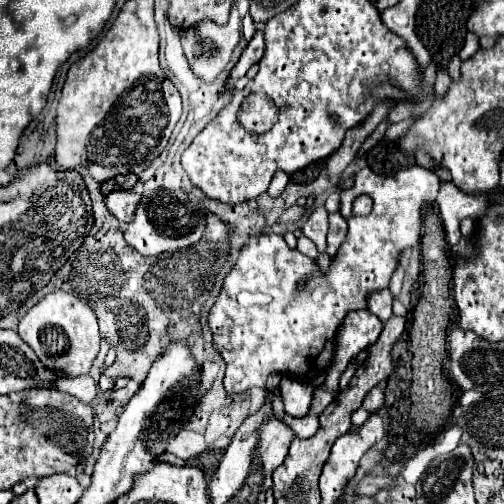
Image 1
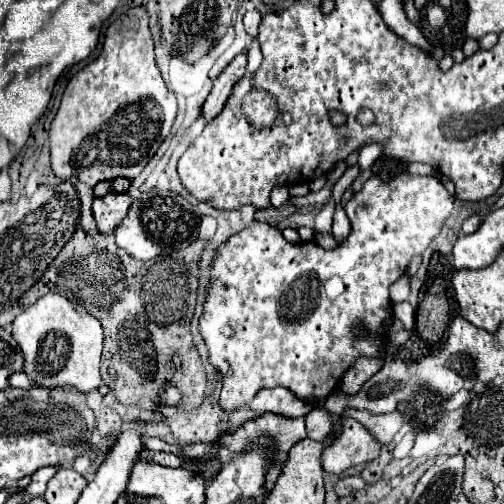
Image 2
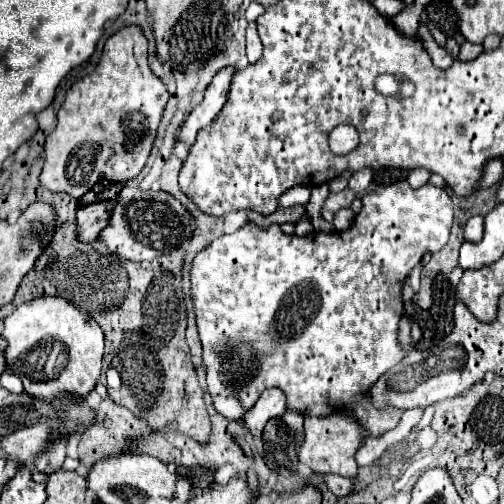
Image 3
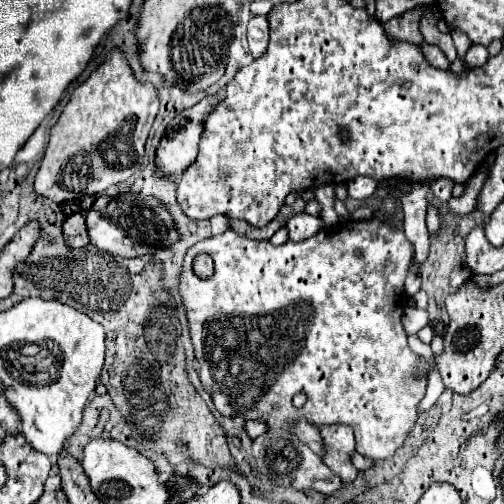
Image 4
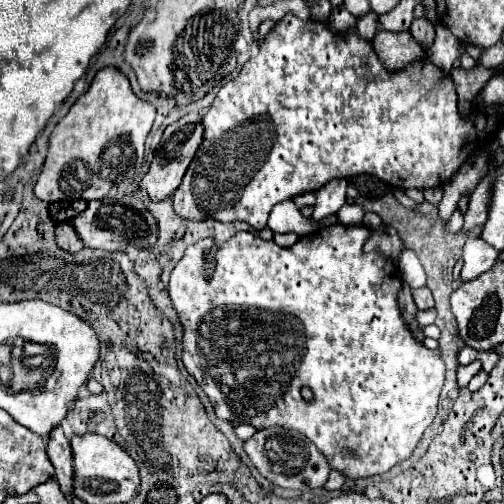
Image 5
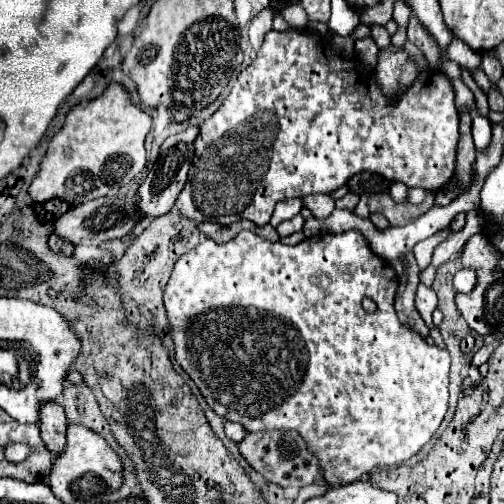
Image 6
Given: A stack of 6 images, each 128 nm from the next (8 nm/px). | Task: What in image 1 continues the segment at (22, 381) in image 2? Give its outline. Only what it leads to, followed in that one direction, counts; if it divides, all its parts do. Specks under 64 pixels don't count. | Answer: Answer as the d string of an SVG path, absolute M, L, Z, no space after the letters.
M84 374L84 376L78 376L78 378L62 378L56 382L58 390L64 390L72 396L76 396L78 400L84 400L84 402L92 402L98 394L98 386L96 382L92 380L90 374Z

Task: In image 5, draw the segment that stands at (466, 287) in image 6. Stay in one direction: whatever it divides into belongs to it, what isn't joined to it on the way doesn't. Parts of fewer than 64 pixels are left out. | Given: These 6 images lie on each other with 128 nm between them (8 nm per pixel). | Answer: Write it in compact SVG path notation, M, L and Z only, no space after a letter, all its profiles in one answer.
M480 236L468 238L466 246L464 246L464 254L462 254L462 260L464 260L462 282L488 272L496 264L498 256L500 256L500 252L494 250L492 246L488 246Z

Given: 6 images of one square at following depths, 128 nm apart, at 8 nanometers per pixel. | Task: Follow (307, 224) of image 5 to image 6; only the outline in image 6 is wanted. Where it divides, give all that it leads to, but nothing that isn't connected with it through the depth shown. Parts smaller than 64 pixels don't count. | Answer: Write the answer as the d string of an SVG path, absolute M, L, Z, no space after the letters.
M292 198L292 200L282 200L280 204L276 204L274 208L274 214L270 218L270 226L278 226L290 218L294 218L302 208L302 200L300 198Z

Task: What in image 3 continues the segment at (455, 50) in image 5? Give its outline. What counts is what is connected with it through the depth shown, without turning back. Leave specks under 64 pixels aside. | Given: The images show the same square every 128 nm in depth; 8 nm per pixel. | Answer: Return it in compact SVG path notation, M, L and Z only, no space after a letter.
M422 20L420 26L418 26L418 38L422 40L424 48L428 50L430 58L434 60L434 64L436 64L438 68L450 68L450 66L452 66L452 62L454 62L452 56L450 56L444 48L440 48L440 46L434 42L434 38L432 38L428 26L426 26L426 20Z

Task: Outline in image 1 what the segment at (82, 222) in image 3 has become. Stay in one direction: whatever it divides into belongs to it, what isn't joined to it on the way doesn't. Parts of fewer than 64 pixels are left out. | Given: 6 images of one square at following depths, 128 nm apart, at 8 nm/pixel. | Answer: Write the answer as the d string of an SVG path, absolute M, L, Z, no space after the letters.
M114 190L114 192L110 192L106 196L106 204L108 204L108 210L120 222L128 222L128 220L132 220L140 198L142 196L138 192L134 192L134 190Z

